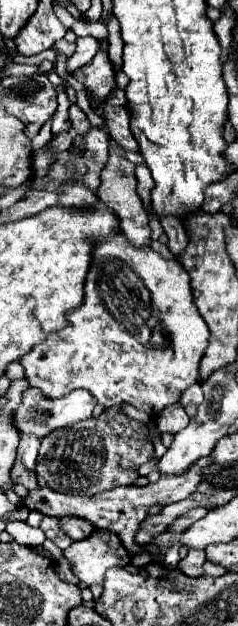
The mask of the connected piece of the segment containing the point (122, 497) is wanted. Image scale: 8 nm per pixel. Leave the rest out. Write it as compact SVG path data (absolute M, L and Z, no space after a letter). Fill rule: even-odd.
M205 456L201 458L201 462L197 462L197 466L193 466L193 470L189 470L189 474L183 476L173 476L173 478L159 478L155 484L147 484L147 486L119 486L95 496L73 496L73 494L61 494L51 490L49 486L41 486L35 492L29 492L29 496L25 498L25 504L29 510L39 510L47 516L77 516L77 518L85 518L89 520L95 528L101 530L109 530L115 532L123 546L131 552L131 554L139 554L141 546L135 542L137 536L137 526L141 526L141 522L147 518L147 512L151 506L167 506L173 502L179 502L183 498L187 498L189 494L195 492L197 484L201 482L201 472L213 462L213 458Z

